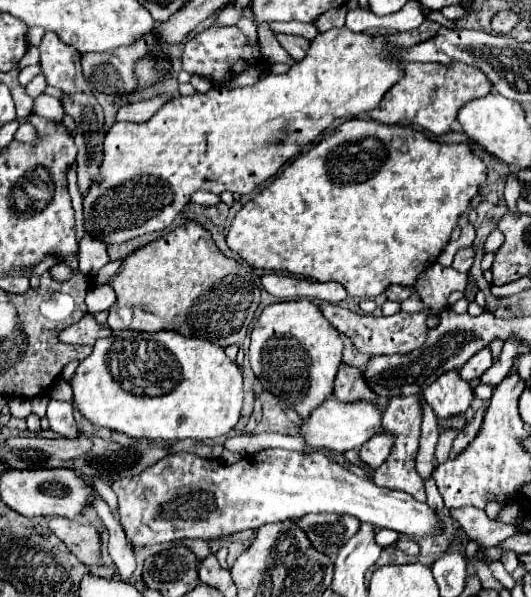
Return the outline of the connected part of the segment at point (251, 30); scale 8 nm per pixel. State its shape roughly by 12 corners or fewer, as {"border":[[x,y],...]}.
{"border":[[242,17],[237,26],[252,42],[258,43],[257,25]]}

